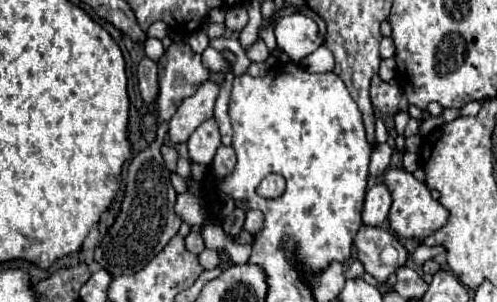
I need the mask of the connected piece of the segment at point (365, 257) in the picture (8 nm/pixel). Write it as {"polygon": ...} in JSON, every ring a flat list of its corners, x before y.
{"polygon":[[361,226,361,230,355,234,353,238,353,246,357,250,357,258,363,264,365,272,369,272,377,282,385,282,389,274,395,272,395,266,389,266,381,262,381,250,385,246,393,246,399,254,397,260,397,268,403,266,407,262,407,250,405,246,399,242,399,238,395,234,391,234,391,230,383,228,383,226]]}

